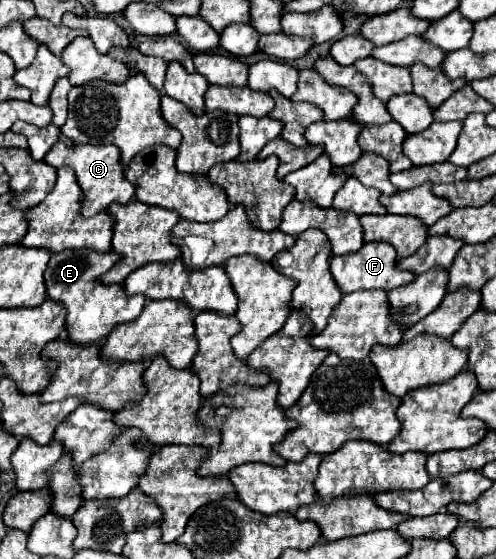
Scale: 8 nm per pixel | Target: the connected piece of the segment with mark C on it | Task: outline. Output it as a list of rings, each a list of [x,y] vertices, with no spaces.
[[[58,141],[44,157],[44,161],[52,167],[72,167],[76,171],[78,183],[84,191],[84,207],[82,207],[82,215],[92,217],[98,211],[106,209],[110,203],[118,201],[118,203],[128,203],[134,197],[134,185],[130,181],[126,181],[124,177],[124,165],[120,163],[120,149],[116,149],[114,145],[74,145],[74,147],[66,147],[62,141]]]

